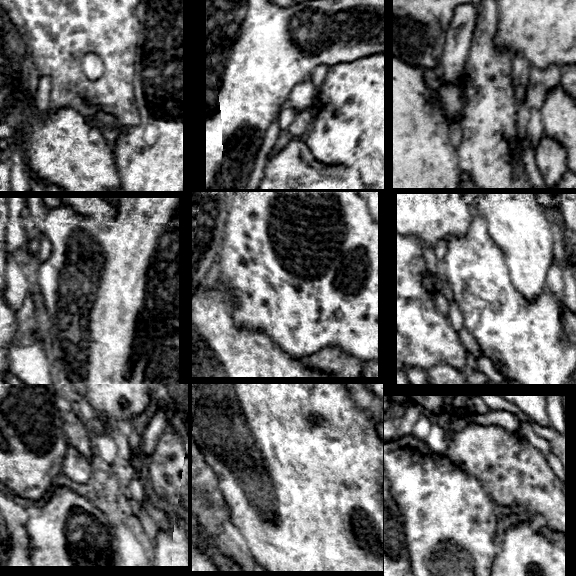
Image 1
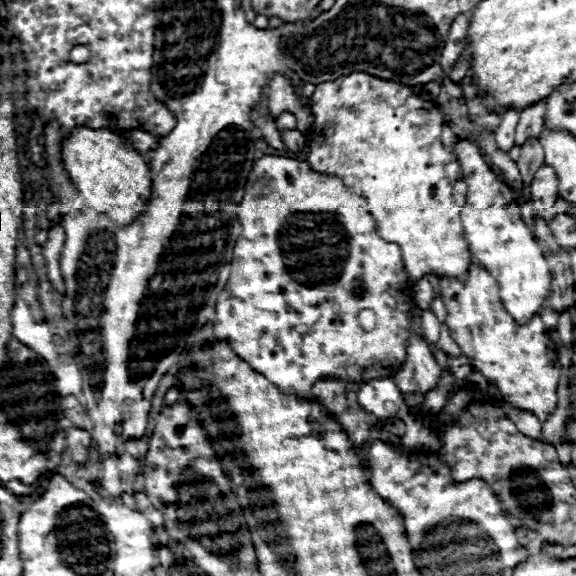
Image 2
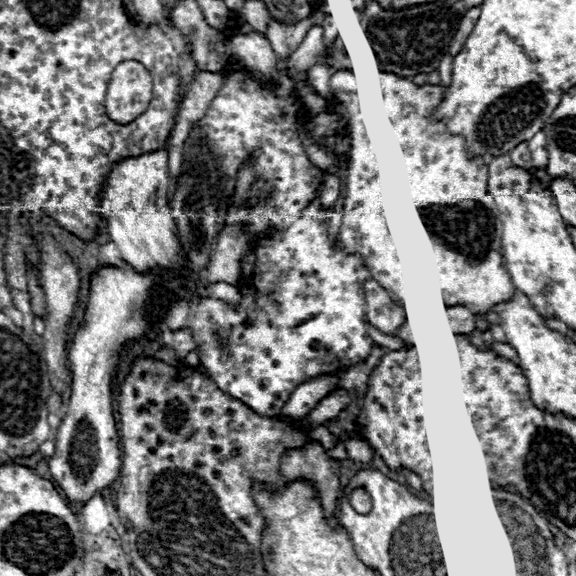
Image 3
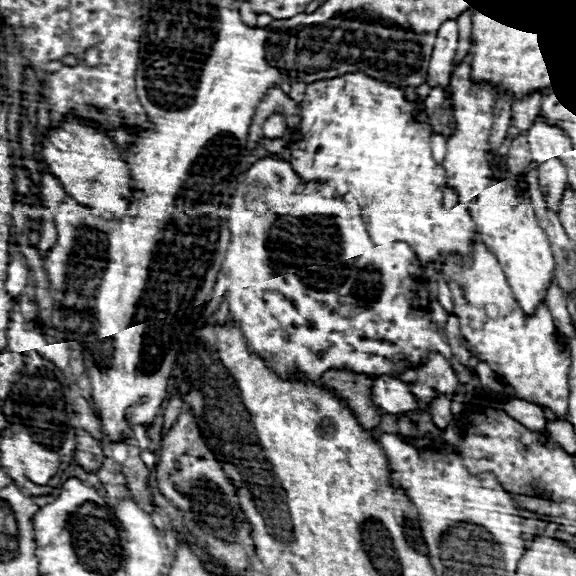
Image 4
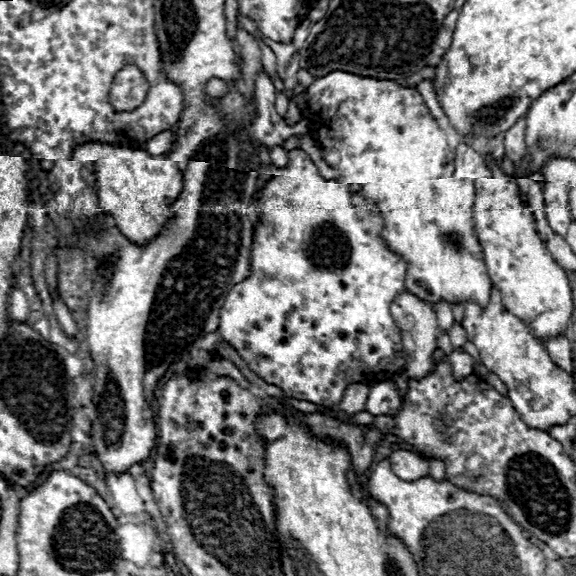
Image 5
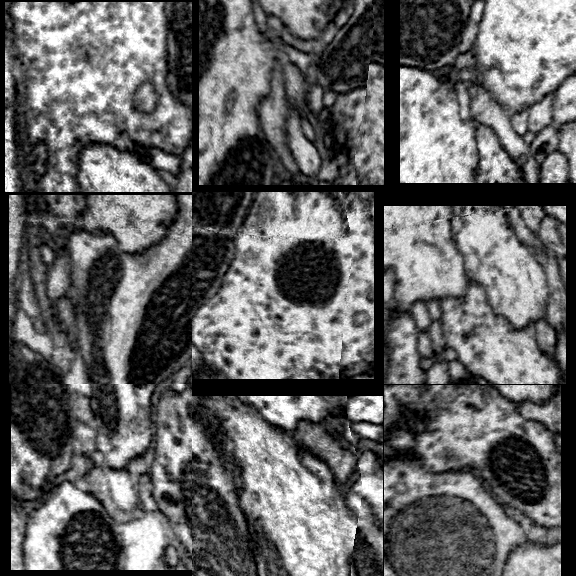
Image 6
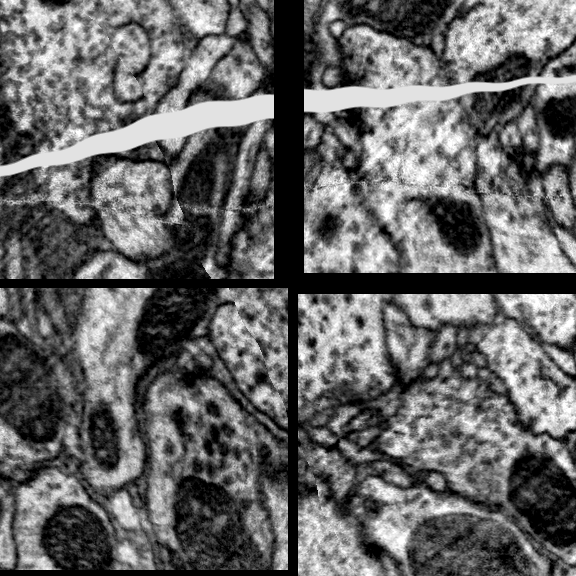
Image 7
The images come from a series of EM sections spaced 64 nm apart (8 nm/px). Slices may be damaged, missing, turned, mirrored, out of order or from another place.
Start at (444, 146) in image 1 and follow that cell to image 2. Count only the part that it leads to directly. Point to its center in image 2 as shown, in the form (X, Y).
(390, 143)

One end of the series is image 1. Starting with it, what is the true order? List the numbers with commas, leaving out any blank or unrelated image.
1, 4, 2, 6, 5, 7, 3

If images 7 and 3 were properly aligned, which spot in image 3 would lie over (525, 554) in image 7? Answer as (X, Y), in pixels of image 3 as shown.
(542, 535)

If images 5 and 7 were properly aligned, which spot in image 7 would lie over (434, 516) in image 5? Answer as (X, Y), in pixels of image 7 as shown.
(429, 522)

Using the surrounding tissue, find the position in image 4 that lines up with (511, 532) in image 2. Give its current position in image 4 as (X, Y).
(520, 529)

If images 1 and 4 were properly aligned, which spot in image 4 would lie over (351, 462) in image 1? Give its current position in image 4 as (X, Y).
(361, 474)

